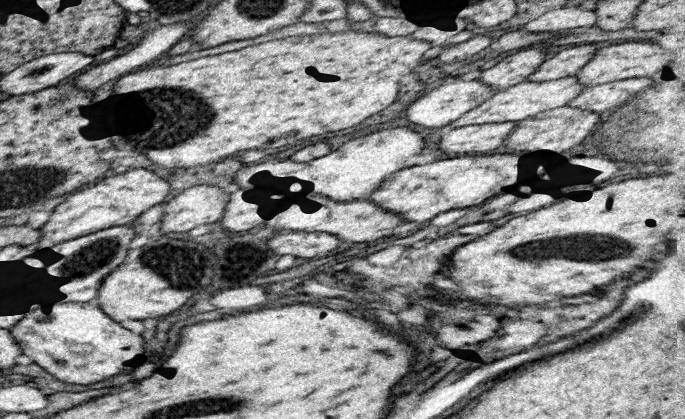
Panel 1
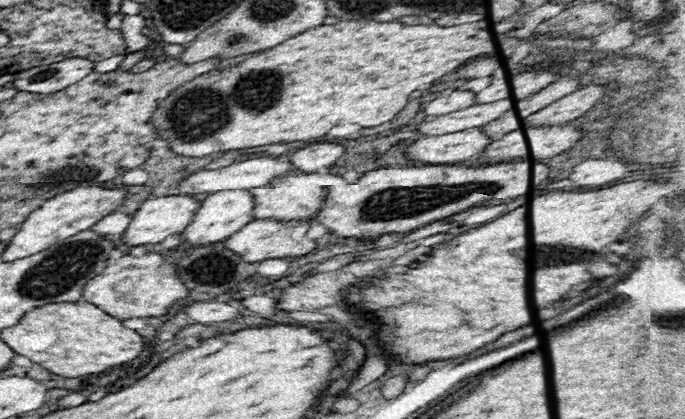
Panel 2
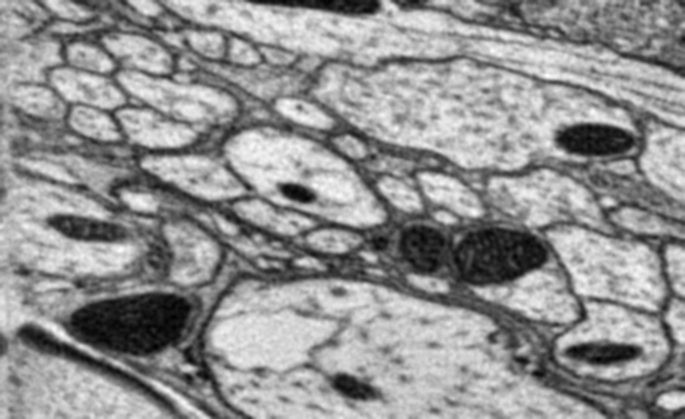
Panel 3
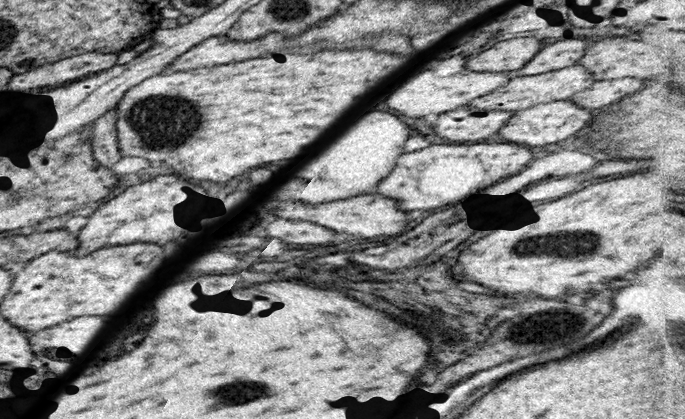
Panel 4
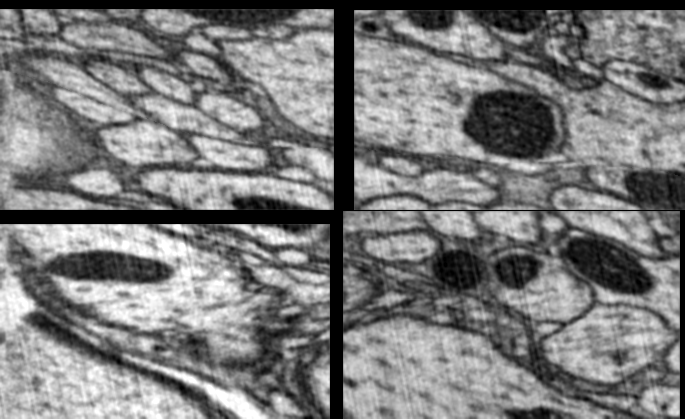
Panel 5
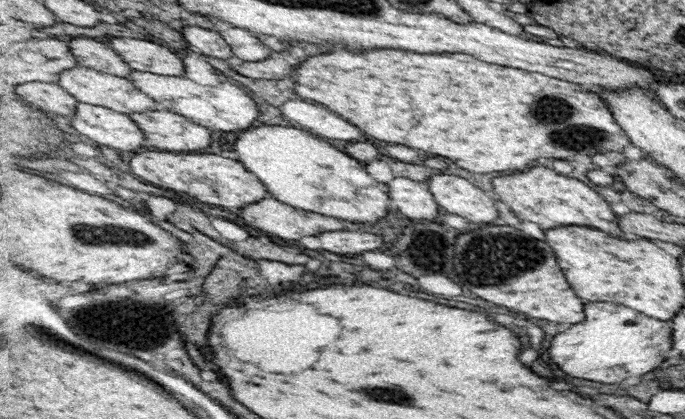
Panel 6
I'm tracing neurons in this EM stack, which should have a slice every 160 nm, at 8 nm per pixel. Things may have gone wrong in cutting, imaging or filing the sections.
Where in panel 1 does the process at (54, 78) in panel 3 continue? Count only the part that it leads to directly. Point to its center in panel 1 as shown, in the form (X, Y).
(525, 99)

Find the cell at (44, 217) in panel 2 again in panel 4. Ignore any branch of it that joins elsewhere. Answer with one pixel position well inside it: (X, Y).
(151, 213)

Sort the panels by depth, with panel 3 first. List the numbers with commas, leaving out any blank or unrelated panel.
3, 6, 4, 1, 5, 2

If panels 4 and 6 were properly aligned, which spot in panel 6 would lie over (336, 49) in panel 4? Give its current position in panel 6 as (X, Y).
(371, 40)

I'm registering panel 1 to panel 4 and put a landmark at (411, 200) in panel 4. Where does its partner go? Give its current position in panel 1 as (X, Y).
(430, 205)

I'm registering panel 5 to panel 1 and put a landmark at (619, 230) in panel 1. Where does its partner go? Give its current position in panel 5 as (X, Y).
(63, 246)

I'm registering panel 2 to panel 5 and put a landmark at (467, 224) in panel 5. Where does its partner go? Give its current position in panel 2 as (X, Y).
(214, 221)

